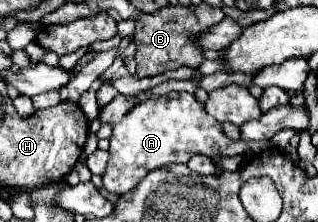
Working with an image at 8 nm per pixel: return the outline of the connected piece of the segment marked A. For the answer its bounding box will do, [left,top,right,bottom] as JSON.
[103,92,270,194]

